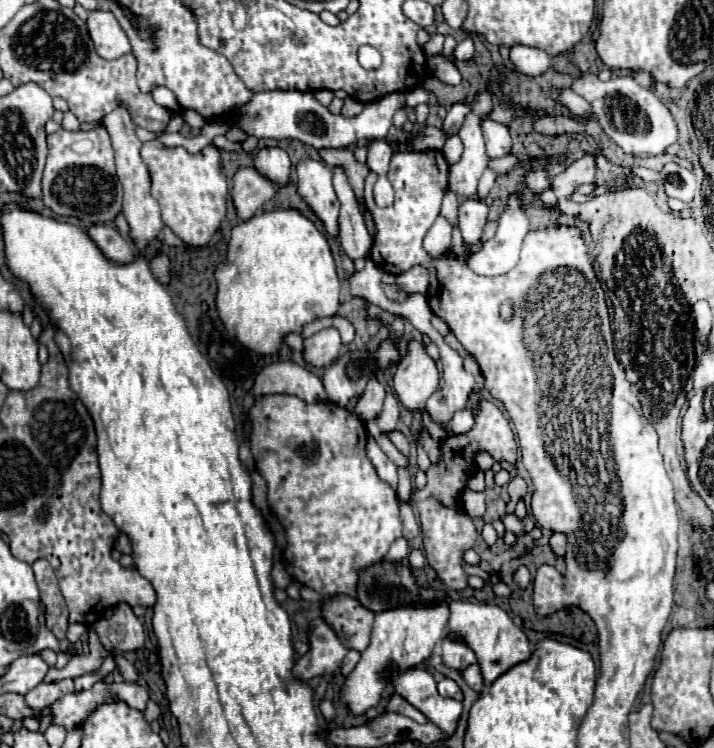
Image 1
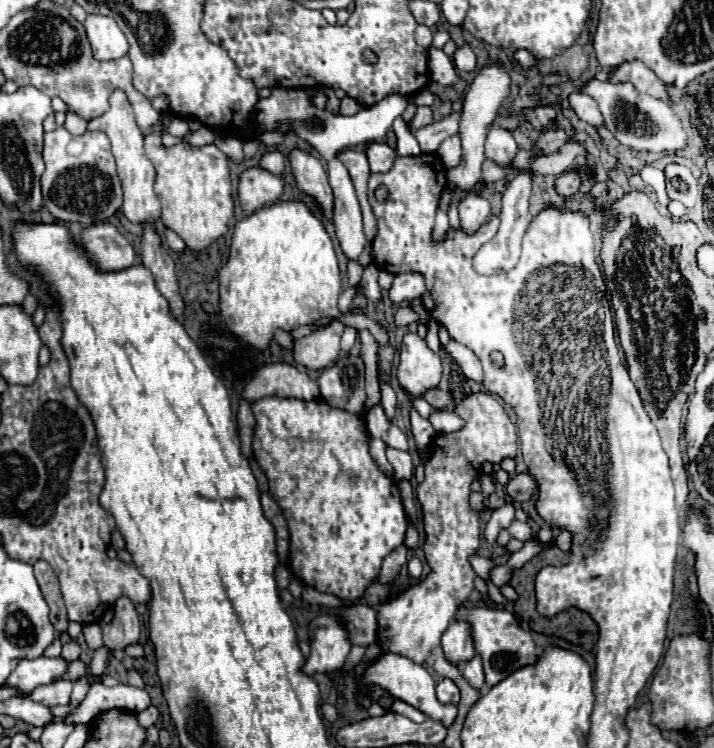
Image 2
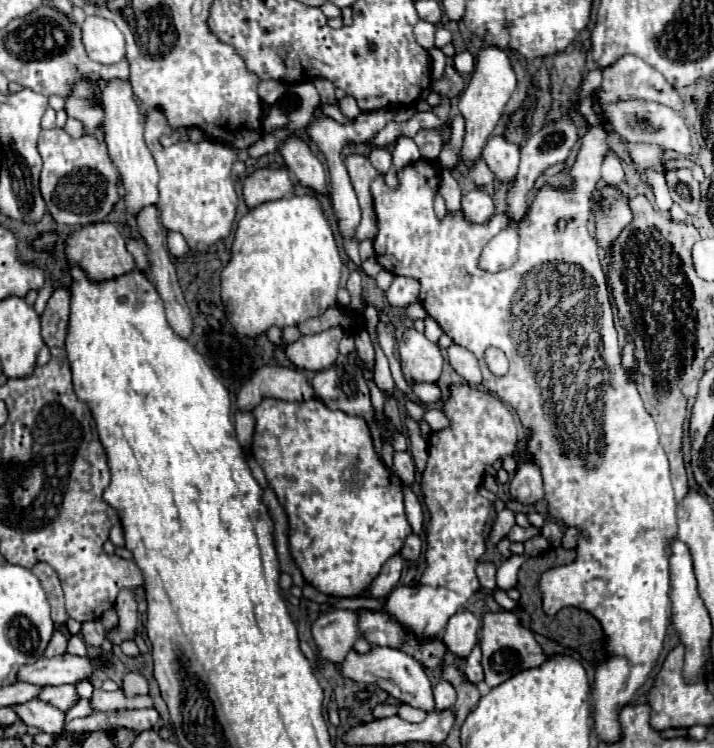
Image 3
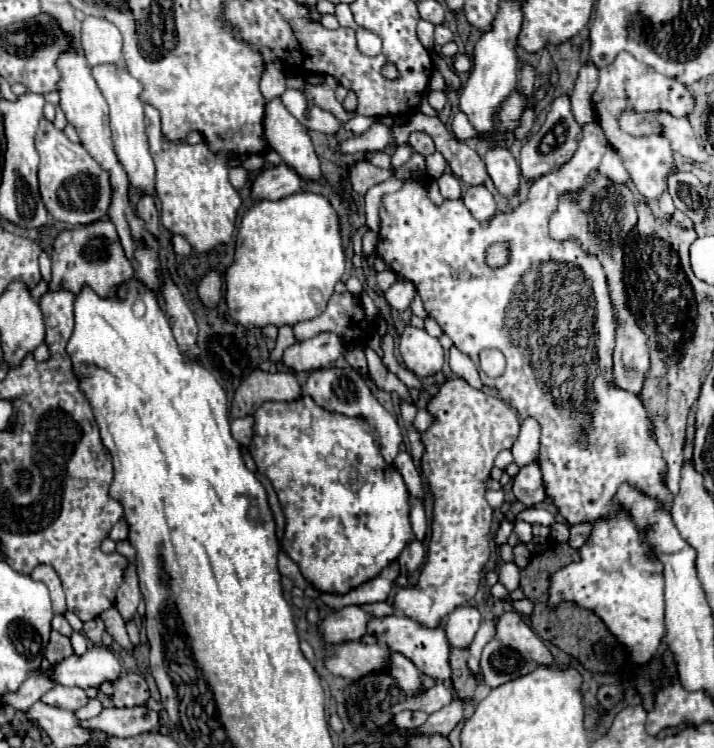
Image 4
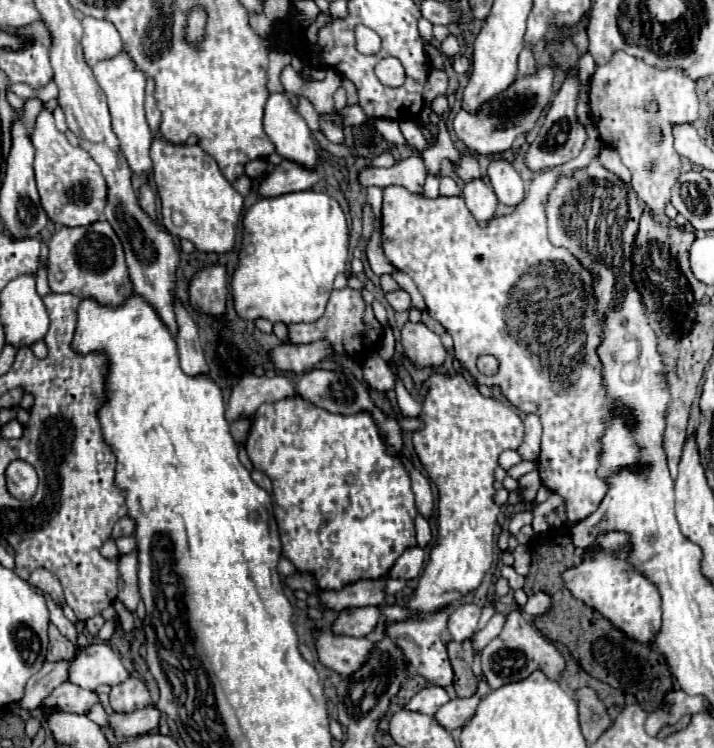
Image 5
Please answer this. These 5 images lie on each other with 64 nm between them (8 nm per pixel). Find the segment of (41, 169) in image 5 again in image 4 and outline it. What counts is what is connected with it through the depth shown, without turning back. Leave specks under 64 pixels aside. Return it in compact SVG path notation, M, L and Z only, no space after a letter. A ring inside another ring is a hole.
M42 120L36 132L36 150L40 154L40 194L46 210L56 222L70 226L92 224L106 218L106 212L112 202L110 176L102 166L88 154L88 150L78 142L70 142L66 134L54 128L52 122Z

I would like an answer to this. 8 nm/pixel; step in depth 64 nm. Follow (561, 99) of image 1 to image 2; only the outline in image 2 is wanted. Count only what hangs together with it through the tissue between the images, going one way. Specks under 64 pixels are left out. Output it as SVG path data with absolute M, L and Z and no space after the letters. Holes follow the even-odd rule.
M572 92L572 94L568 96L568 102L570 102L570 108L578 114L578 118L586 120L588 124L600 126L600 124L604 122L604 120L602 120L602 114L598 112L596 102L594 102L590 96L586 96L586 94L582 94L582 92Z

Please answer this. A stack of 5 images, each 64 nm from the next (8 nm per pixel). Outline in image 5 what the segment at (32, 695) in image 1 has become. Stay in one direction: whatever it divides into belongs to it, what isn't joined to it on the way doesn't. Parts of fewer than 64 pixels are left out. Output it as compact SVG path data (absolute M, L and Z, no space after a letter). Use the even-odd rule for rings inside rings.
M70 682L60 684L42 700L42 704L48 708L62 708L62 710L72 712L72 714L86 714L88 708L96 702L98 702L96 692L84 690L84 688L70 684Z

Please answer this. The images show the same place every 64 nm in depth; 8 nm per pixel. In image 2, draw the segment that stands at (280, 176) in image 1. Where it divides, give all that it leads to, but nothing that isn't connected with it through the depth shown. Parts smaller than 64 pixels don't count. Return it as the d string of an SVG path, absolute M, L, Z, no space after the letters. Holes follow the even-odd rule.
M270 150L266 152L262 158L260 158L260 168L272 172L274 176L284 176L284 170L286 170L286 158L282 152L278 150Z

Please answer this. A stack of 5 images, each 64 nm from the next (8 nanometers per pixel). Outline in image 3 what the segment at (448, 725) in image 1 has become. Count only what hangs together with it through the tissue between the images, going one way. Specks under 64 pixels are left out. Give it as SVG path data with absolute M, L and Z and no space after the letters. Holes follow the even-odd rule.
M372 648L368 654L358 654L358 652L350 652L346 656L346 660L342 664L338 664L340 672L346 678L352 678L354 682L364 682L370 686L378 686L382 690L386 690L390 696L398 698L400 702L420 708L424 712L436 712L436 704L434 704L434 694L432 694L432 684L424 672L424 666L408 656L406 652L400 652L396 648Z

